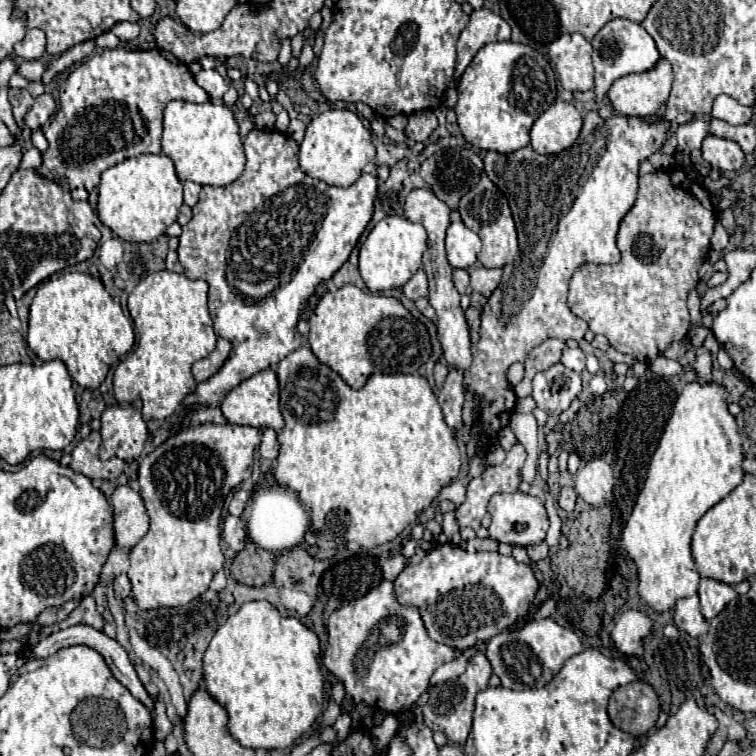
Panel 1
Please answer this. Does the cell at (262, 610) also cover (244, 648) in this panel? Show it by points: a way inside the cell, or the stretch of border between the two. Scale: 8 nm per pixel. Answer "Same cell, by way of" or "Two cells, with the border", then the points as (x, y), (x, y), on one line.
Same cell, by way of (255, 629)

